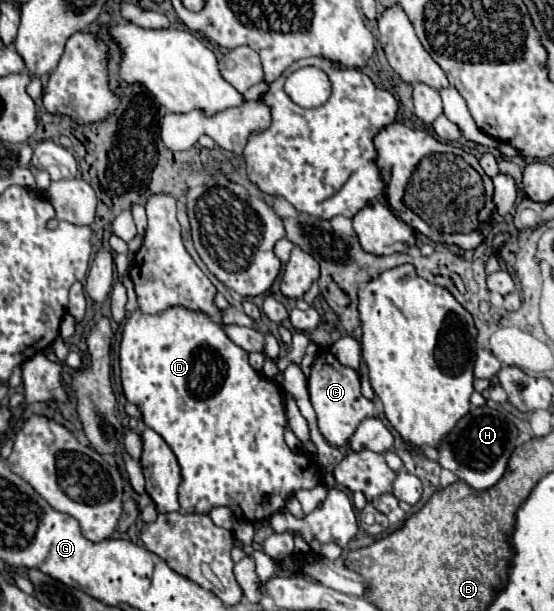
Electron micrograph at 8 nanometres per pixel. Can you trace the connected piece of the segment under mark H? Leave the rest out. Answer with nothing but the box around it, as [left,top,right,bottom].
[436,405,518,491]

